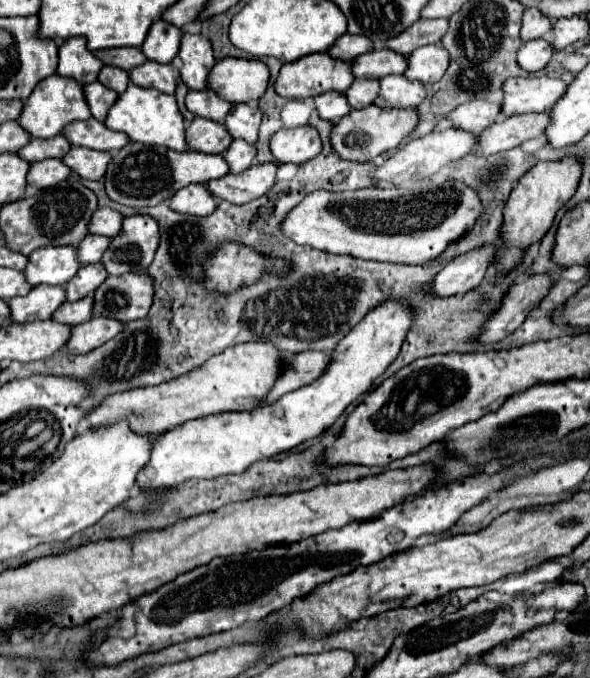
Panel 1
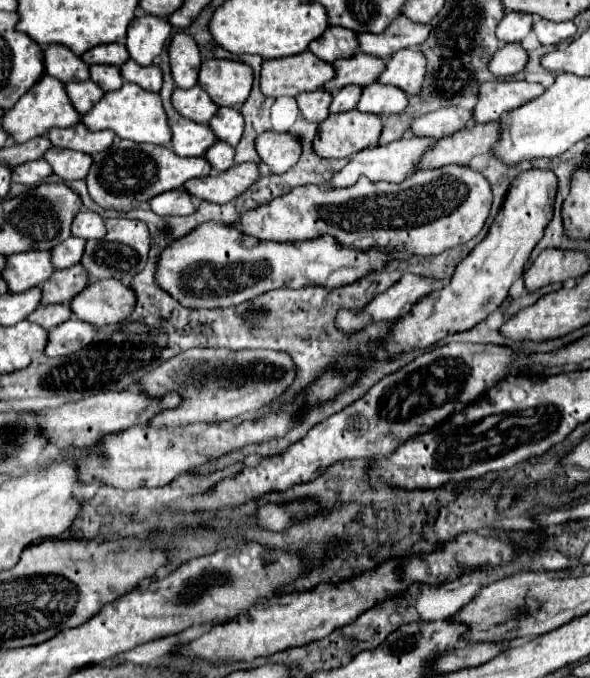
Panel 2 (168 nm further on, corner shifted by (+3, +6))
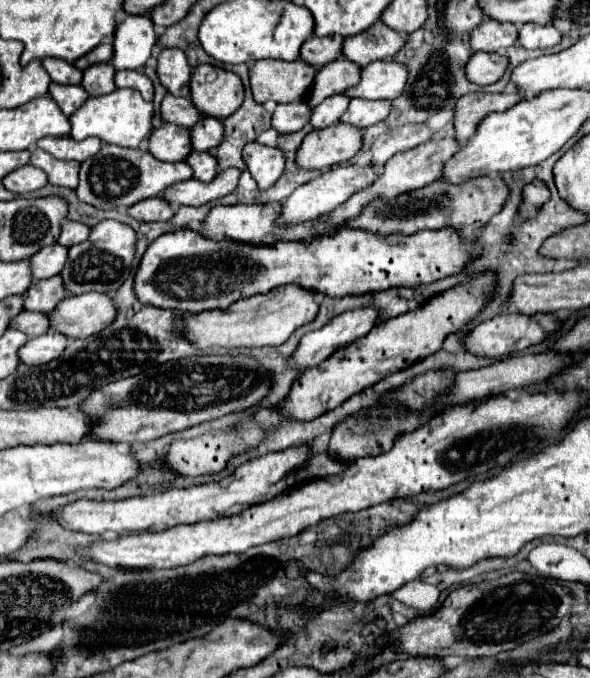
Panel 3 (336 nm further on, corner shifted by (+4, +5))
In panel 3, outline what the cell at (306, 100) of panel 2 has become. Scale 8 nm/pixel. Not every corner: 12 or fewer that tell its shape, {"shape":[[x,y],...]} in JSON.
{"shape":[[305,101],[277,105],[271,125],[279,135],[309,123]]}

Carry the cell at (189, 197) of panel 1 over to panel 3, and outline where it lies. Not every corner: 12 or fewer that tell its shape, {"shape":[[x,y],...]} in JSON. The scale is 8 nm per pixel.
{"shape":[[155,197],[135,203],[129,215],[139,221],[169,221],[175,209]]}

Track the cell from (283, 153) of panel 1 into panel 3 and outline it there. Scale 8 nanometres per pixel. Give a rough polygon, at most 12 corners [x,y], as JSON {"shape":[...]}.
{"shape":[[251,141],[243,159],[259,189],[285,169],[281,147]]}

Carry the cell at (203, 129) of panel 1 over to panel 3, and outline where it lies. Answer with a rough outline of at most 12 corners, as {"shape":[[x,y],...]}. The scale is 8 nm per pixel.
{"shape":[[165,123],[149,151],[161,161],[185,161],[193,151],[187,127]]}

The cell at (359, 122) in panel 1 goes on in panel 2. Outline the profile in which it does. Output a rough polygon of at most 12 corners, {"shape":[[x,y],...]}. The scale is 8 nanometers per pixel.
{"shape":[[358,110],[330,114],[312,146],[350,158],[376,146],[382,120]]}

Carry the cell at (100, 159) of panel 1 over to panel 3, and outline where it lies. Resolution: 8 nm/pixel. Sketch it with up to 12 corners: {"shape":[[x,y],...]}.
{"shape":[[37,147],[31,165],[47,171],[51,185],[75,189],[77,161],[55,159]]}

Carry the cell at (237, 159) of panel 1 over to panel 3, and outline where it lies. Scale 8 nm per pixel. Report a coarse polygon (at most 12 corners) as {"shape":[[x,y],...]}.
{"shape":[[193,151],[185,161],[193,177],[211,181],[217,157],[211,151]]}

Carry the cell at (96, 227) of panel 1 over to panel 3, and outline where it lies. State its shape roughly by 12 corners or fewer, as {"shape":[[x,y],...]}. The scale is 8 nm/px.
{"shape":[[63,221],[59,243],[71,247],[91,235],[91,227],[81,221]]}

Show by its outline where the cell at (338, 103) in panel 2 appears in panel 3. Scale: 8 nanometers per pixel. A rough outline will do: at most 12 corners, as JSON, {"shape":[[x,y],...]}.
{"shape":[[331,95],[313,109],[311,127],[337,123],[349,107],[347,95]]}

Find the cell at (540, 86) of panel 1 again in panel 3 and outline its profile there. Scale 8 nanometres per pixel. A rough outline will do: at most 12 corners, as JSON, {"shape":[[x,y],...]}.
{"shape":[[467,93],[457,101],[457,139],[467,143],[491,111],[507,111],[521,93]]}

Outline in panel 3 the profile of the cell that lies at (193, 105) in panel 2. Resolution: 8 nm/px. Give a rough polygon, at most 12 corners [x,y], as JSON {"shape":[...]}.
{"shape":[[167,93],[161,115],[167,123],[189,129],[201,111],[189,97]]}

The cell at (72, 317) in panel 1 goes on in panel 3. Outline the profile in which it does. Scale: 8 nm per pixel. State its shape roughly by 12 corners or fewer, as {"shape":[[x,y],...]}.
{"shape":[[21,311],[11,327],[31,339],[51,329],[47,313]]}

